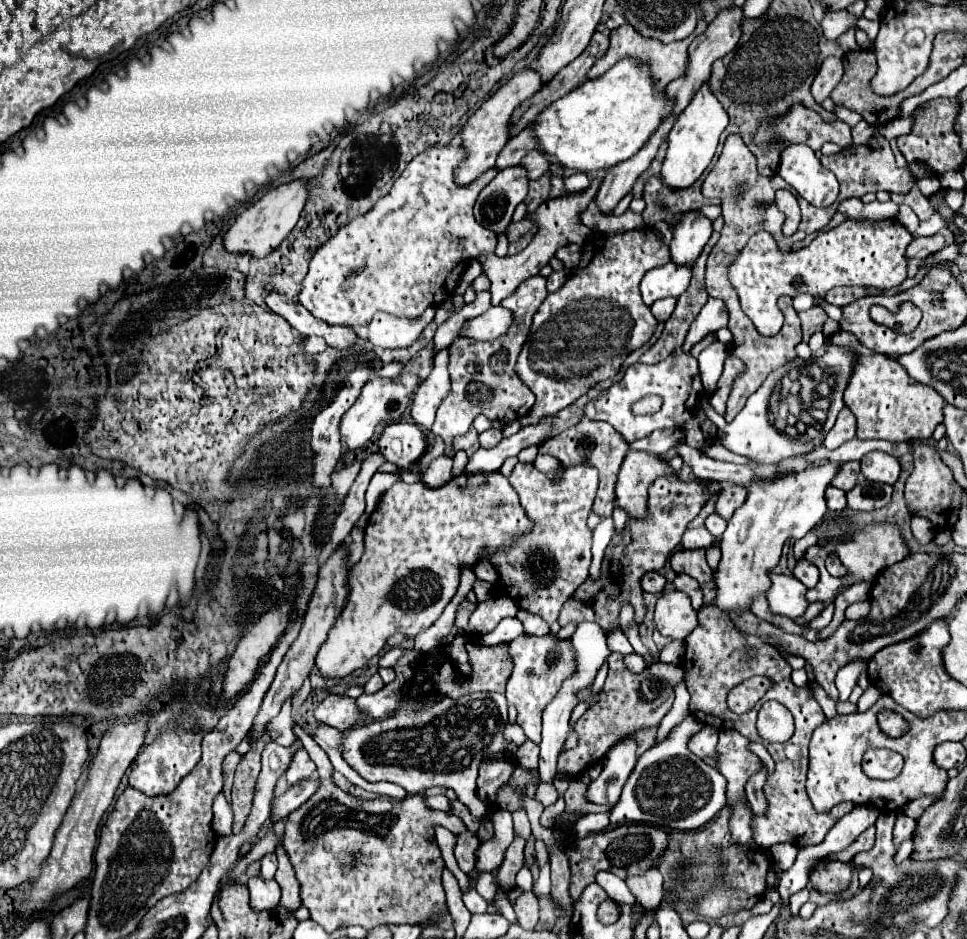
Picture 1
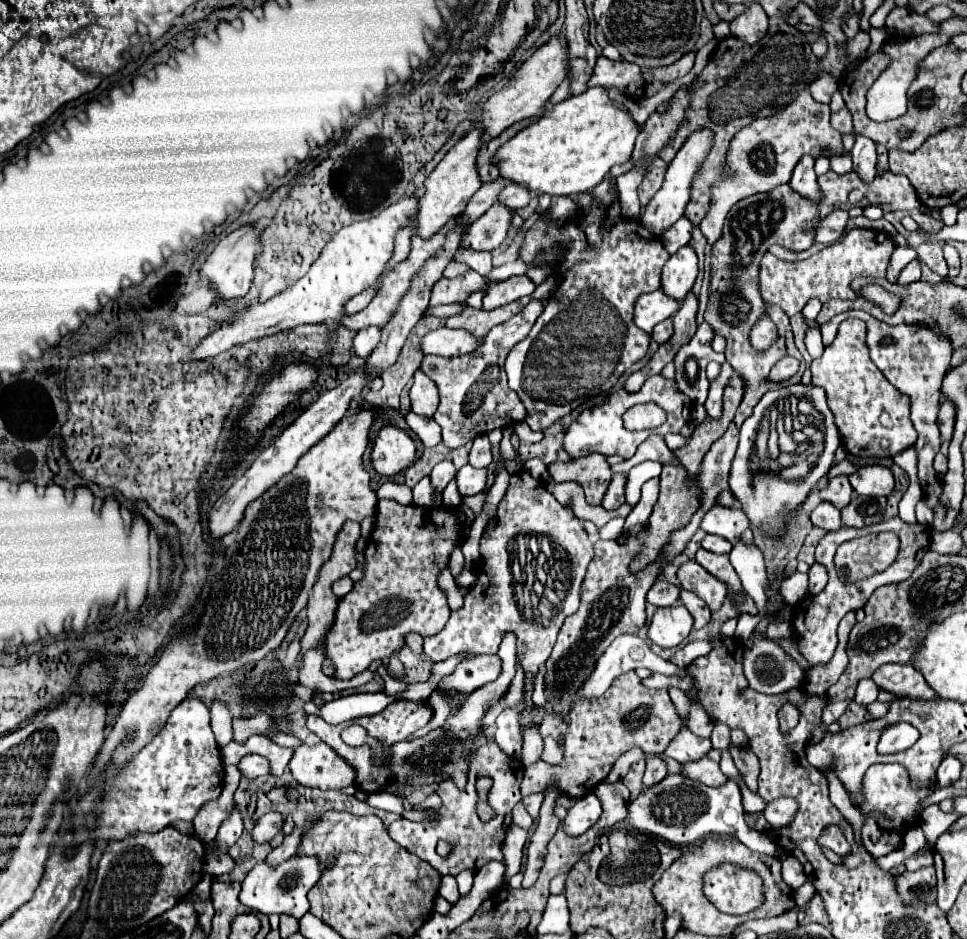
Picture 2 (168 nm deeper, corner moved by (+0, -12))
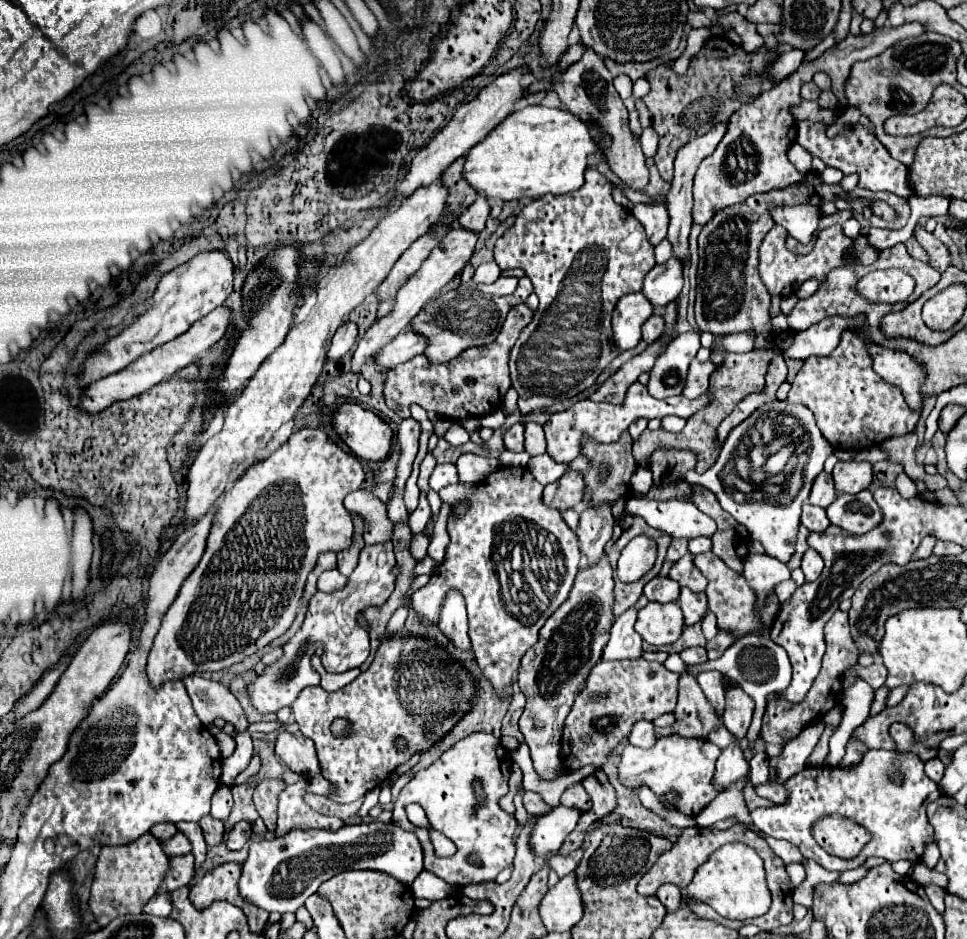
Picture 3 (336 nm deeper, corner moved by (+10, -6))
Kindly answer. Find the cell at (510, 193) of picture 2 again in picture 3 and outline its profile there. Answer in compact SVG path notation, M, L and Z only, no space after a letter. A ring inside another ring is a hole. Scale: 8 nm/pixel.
M477 195L475 203L471 203L471 207L461 215L459 223L465 227L465 229L471 229L471 231L481 231L485 227L485 221L491 213L491 207L489 207L489 199L485 199L483 195Z

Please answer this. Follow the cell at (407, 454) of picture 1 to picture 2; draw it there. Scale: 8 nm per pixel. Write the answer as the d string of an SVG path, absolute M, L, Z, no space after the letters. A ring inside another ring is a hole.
M385 425L375 437L371 461L377 473L395 475L415 461L415 443L399 427Z

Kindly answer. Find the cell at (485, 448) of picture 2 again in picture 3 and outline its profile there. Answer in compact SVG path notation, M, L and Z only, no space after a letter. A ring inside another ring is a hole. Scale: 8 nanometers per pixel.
M463 453L457 461L457 471L459 471L461 483L481 483L481 479L491 475L499 467L501 467L499 459L481 457L475 453Z

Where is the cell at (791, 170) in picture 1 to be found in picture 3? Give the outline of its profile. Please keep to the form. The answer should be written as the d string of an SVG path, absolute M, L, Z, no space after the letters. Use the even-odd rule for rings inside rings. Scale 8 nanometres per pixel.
M793 143L791 147L789 147L789 161L797 167L797 171L801 171L801 173L809 173L811 171L811 155L809 155L809 151L805 151L799 143Z

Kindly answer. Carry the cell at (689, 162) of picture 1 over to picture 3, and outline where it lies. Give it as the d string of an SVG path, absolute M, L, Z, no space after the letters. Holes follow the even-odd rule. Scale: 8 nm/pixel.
M639 203L635 204L631 213L641 221L641 225L645 227L645 233L653 245L657 245L657 243L661 243L661 239L665 239L667 225L669 225L669 215L667 215L665 205L661 205L661 203L651 203L651 205Z

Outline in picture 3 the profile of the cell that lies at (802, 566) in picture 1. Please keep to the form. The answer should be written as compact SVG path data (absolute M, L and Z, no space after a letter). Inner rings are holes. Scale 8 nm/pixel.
M807 549L803 555L801 569L805 573L805 581L815 581L823 571L823 559L815 549Z

